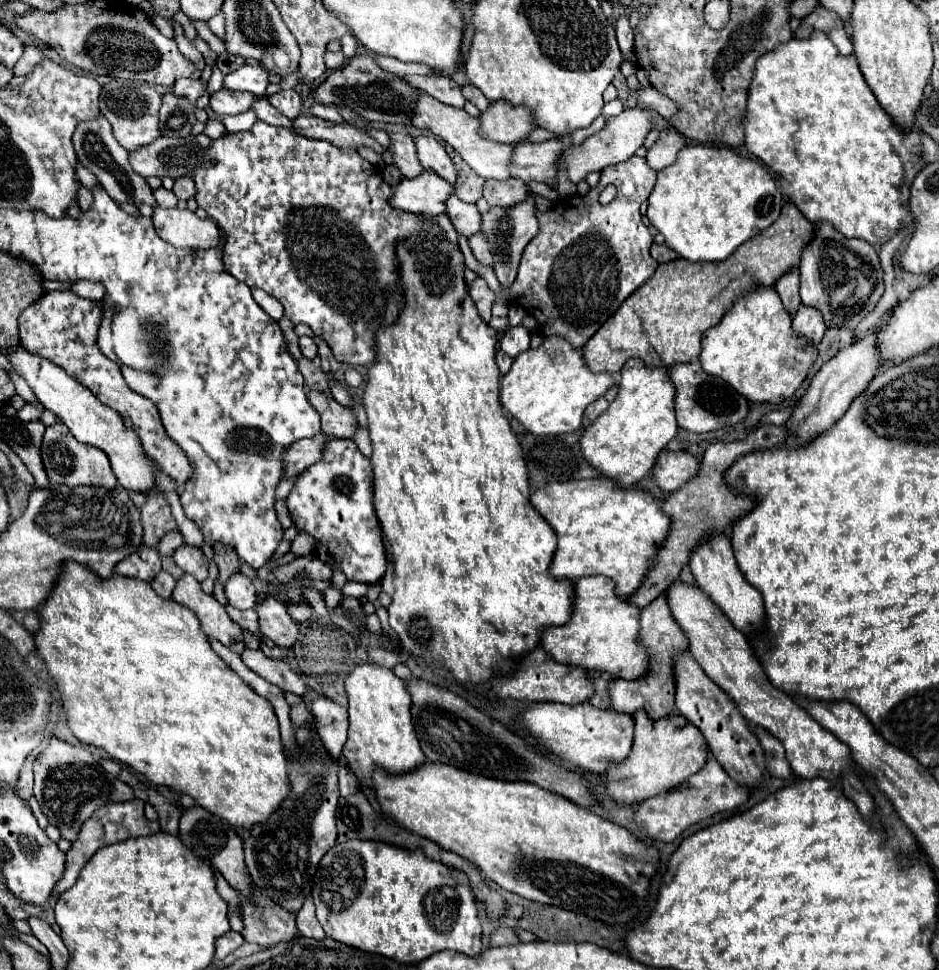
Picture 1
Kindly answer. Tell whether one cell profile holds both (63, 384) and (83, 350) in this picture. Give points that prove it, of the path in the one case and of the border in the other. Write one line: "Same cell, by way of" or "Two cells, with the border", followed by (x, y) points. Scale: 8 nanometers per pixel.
Two cells, with the border (47, 358), (49, 362), (55, 363), (58, 367), (64, 369), (70, 377), (76, 378), (78, 383), (81, 383), (91, 392)

